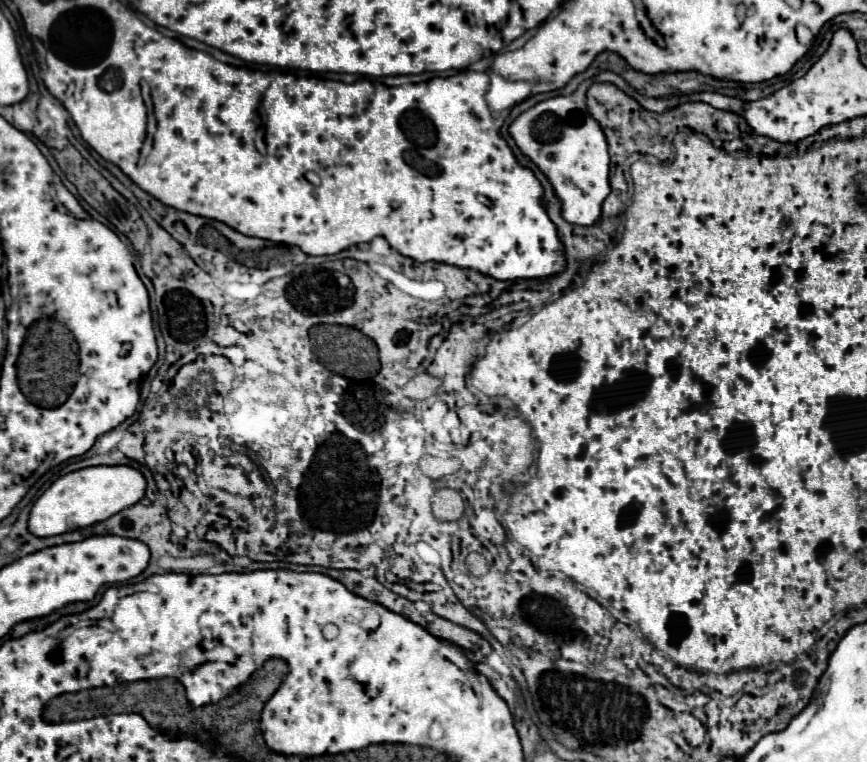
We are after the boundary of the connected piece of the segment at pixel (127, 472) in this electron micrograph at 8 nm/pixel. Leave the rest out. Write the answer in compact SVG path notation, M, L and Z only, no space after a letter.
M94 466L70 472L58 478L32 506L28 530L34 536L56 536L64 532L72 532L84 526L92 526L102 522L116 512L136 504L144 496L146 480L144 476L132 466Z

